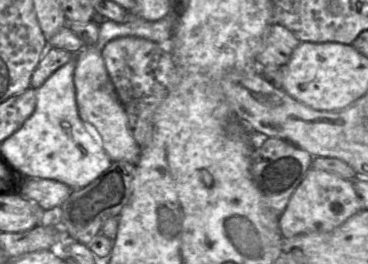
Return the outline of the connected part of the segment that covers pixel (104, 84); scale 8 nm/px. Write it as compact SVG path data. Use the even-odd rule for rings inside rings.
M88 46L74 55L77 58L74 84L80 118L97 129L101 135L103 147L112 162L128 161L135 164L142 148L130 131L127 114L107 72L102 51L96 49L95 46Z

